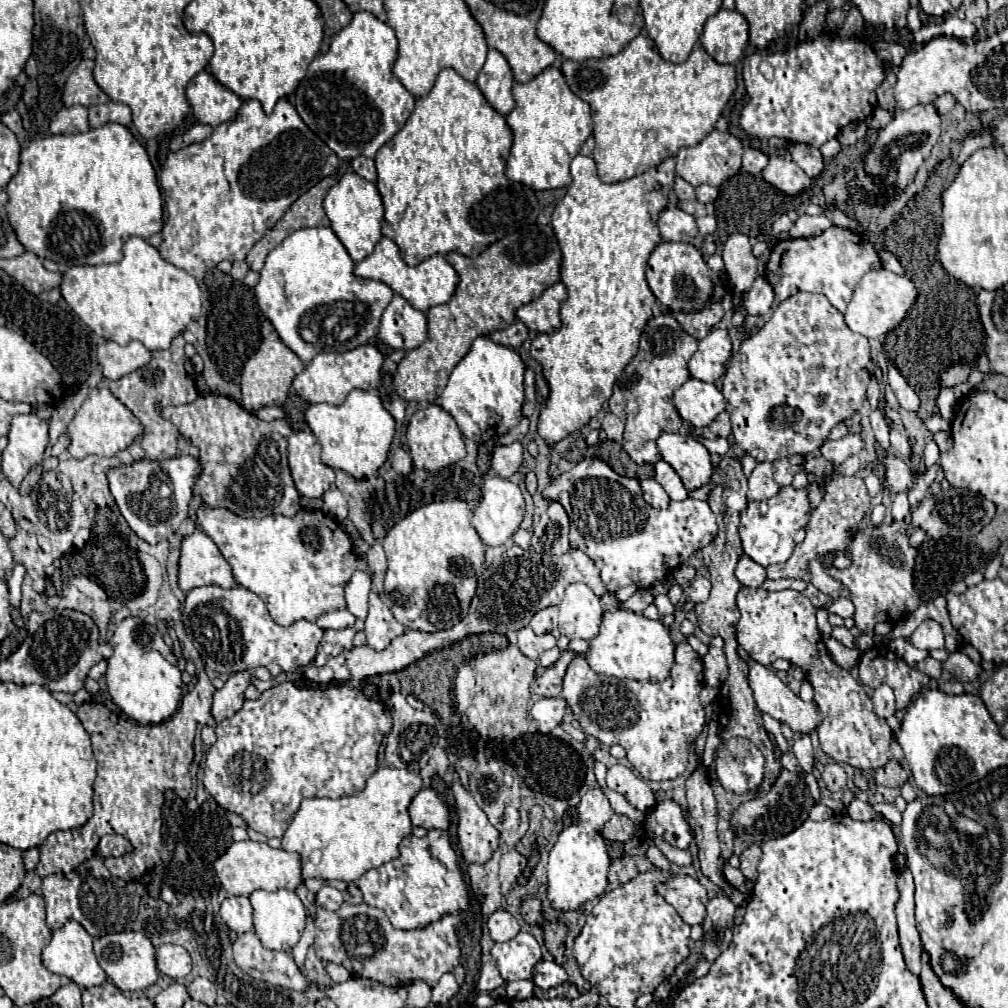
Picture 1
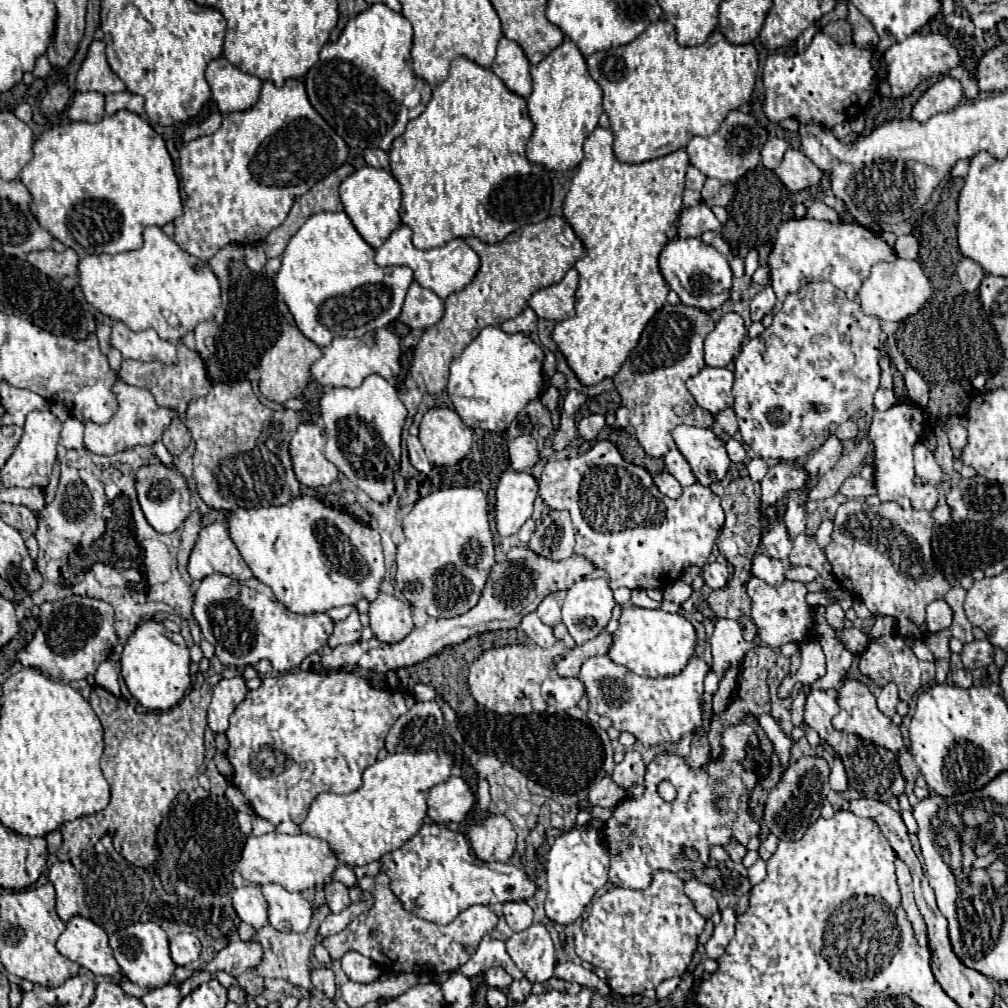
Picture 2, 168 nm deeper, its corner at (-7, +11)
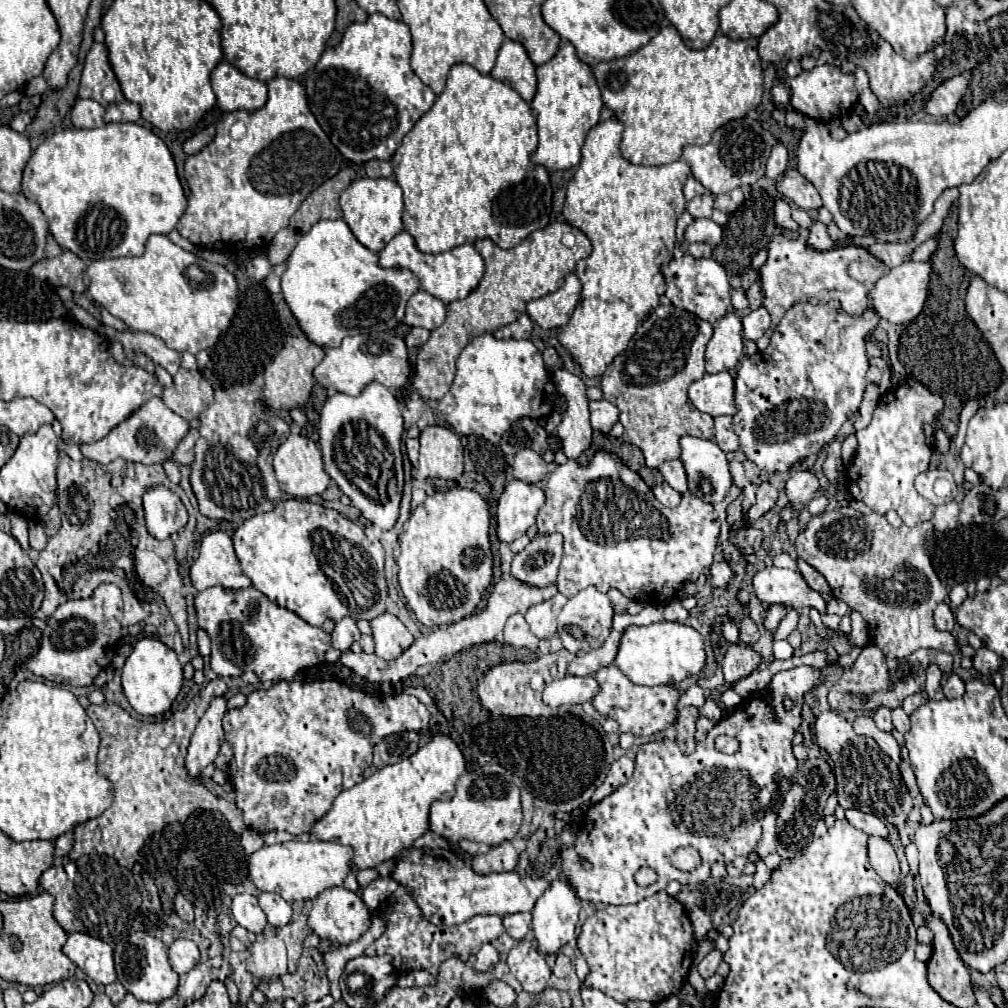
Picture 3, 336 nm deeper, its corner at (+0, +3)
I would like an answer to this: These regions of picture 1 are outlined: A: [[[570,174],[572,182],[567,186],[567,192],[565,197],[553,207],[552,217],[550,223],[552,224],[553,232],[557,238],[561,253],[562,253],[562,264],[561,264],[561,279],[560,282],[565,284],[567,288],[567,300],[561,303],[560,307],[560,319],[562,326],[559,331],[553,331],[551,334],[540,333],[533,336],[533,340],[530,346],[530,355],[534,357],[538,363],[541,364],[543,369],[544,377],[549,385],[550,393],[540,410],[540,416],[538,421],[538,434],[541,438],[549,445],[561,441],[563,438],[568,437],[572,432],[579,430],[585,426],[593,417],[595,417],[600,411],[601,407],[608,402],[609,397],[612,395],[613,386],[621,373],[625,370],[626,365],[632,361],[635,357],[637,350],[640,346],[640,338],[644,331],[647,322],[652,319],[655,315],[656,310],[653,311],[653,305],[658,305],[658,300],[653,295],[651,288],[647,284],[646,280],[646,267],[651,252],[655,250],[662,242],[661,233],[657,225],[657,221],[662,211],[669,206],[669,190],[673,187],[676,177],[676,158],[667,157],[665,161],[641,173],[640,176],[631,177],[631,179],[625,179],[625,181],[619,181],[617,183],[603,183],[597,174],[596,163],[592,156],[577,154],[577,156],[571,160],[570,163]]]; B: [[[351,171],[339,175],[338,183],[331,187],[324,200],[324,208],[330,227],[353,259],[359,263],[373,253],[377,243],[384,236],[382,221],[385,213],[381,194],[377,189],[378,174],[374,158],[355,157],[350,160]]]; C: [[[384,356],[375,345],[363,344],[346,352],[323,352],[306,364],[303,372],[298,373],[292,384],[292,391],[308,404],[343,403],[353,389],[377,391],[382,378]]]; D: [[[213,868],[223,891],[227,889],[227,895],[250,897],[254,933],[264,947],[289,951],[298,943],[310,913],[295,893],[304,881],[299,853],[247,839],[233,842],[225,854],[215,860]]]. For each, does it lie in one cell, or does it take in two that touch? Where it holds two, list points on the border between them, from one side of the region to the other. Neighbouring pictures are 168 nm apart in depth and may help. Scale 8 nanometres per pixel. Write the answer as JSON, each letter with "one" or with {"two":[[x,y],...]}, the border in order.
{"A":"one","B":{"two":[[351,171],[363,177],[375,183]]},"C":"one","D":{"two":[[294,892],[284,888],[272,891],[258,889],[249,896]]}}

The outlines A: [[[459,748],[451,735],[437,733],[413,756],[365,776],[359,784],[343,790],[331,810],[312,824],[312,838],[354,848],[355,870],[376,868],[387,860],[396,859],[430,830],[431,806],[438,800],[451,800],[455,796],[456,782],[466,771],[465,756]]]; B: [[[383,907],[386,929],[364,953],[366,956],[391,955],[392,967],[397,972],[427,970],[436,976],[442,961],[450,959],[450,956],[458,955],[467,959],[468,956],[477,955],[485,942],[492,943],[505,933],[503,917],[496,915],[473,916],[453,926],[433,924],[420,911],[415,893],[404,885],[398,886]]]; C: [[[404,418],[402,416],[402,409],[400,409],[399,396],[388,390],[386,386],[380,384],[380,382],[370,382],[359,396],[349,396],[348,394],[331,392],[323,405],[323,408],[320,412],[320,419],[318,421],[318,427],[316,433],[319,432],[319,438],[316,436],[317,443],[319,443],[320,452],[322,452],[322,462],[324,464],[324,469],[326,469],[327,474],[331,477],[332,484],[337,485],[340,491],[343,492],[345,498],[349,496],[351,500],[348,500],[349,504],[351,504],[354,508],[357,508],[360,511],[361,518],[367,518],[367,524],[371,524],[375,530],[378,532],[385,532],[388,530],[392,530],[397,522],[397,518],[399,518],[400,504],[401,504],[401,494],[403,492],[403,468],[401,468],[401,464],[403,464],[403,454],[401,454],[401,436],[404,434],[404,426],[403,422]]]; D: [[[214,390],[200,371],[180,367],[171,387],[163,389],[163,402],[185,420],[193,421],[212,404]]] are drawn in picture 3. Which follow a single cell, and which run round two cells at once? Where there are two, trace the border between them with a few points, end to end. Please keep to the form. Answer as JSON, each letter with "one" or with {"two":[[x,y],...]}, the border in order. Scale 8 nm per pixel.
{"A":"one","B":"one","C":"one","D":"one"}

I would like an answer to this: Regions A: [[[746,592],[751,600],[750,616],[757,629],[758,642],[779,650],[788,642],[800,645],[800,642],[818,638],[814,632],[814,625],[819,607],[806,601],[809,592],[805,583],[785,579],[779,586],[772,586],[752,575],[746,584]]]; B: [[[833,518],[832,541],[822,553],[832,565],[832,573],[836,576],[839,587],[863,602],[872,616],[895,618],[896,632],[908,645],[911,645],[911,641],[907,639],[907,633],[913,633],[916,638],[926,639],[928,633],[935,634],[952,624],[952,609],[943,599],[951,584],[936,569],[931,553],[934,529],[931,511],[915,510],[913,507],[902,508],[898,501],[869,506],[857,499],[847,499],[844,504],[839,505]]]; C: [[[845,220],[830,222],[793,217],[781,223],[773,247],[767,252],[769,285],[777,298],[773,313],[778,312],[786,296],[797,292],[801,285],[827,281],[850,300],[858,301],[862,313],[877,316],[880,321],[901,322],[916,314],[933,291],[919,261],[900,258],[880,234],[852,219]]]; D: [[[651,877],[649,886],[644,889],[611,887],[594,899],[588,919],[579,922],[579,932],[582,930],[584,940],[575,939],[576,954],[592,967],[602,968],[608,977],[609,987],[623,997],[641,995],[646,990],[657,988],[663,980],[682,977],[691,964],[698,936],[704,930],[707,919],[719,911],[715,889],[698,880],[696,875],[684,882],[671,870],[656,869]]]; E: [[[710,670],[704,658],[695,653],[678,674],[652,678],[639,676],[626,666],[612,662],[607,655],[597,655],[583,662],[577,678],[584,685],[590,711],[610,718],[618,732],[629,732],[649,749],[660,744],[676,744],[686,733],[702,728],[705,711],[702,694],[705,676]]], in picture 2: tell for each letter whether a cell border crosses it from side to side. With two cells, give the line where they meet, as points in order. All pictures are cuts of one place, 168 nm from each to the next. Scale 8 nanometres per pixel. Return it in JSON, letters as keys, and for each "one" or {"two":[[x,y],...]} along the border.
{"A":"one","B":{"two":[[942,599],[938,598],[932,601],[925,608],[924,621],[929,632]]},"C":{"two":[[898,257],[891,261],[876,262],[861,282],[856,299]]},"D":{"two":[[684,882],[682,886],[683,893],[694,908],[707,918]]},"E":"one"}

